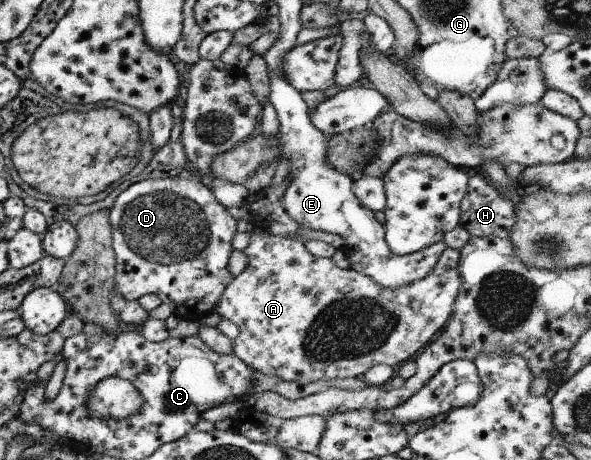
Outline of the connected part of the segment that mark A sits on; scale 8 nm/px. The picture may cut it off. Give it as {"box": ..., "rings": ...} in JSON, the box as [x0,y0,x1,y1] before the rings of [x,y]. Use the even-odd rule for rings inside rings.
{"box":[215,229,462,384],"rings":[[[254,229],[249,234],[248,246],[242,251],[247,258],[247,266],[225,286],[215,310],[223,319],[229,320],[238,329],[238,336],[232,341],[232,355],[241,360],[247,367],[256,369],[263,375],[277,376],[277,379],[283,381],[296,381],[297,383],[308,384],[322,379],[361,378],[374,365],[392,367],[397,366],[399,362],[409,361],[420,353],[425,344],[435,336],[435,332],[443,329],[443,325],[447,318],[449,318],[455,298],[459,293],[460,281],[457,262],[462,254],[460,250],[452,250],[446,247],[445,251],[439,256],[437,263],[433,266],[431,273],[422,280],[414,281],[408,286],[383,289],[381,286],[374,284],[373,280],[361,275],[359,272],[352,269],[340,270],[329,258],[312,256],[301,242],[279,237],[278,235],[269,235],[267,232],[259,235]]]}

